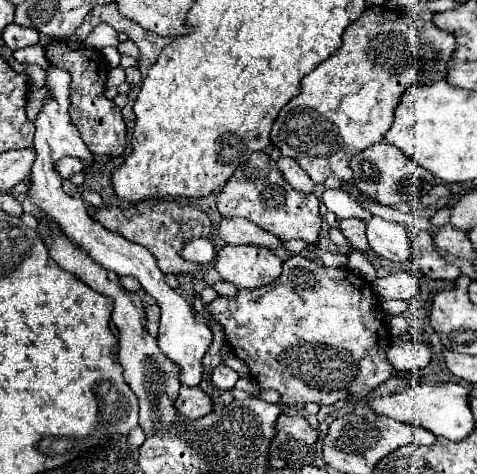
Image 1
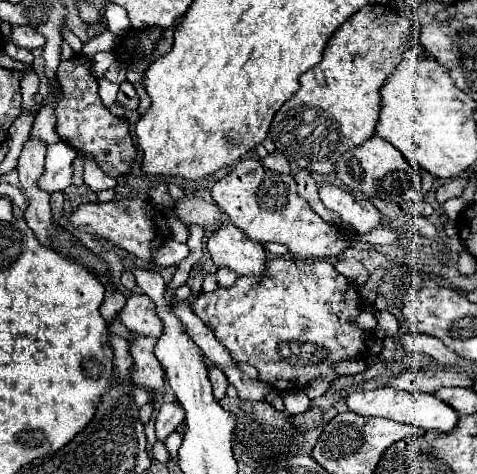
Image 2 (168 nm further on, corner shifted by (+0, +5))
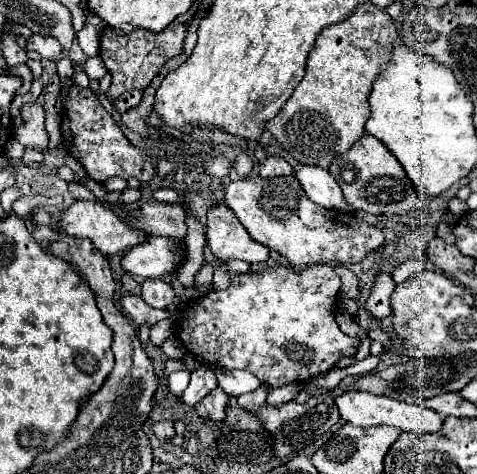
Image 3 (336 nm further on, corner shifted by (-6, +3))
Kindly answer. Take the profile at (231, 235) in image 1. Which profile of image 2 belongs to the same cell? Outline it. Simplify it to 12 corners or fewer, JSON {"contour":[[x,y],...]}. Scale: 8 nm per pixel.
{"contour":[[188,197],[176,203],[182,223],[216,229],[222,213],[214,203]]}

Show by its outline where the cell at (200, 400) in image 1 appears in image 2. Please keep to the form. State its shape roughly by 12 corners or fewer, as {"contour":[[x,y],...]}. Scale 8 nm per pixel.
{"contour":[[178,401],[162,403],[156,415],[156,437],[164,441],[180,423]]}

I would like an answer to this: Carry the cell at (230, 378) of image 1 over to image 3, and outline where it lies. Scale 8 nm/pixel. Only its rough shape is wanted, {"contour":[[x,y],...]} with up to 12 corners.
{"contour":[[218,387],[194,411],[204,421],[222,421],[228,395]]}

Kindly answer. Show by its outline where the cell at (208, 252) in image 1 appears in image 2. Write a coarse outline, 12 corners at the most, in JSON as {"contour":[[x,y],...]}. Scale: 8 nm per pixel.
{"contour":[[170,239],[154,251],[158,267],[178,265],[188,255],[186,243]]}

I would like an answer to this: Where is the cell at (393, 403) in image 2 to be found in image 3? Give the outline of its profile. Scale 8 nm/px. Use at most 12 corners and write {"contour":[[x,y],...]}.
{"contour":[[346,391],[336,399],[350,425],[390,425],[430,433],[442,427],[432,409]]}

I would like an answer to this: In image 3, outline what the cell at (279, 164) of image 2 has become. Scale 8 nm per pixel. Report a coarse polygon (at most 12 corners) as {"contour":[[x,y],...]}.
{"contour":[[282,157],[260,163],[262,177],[290,175],[292,167]]}

